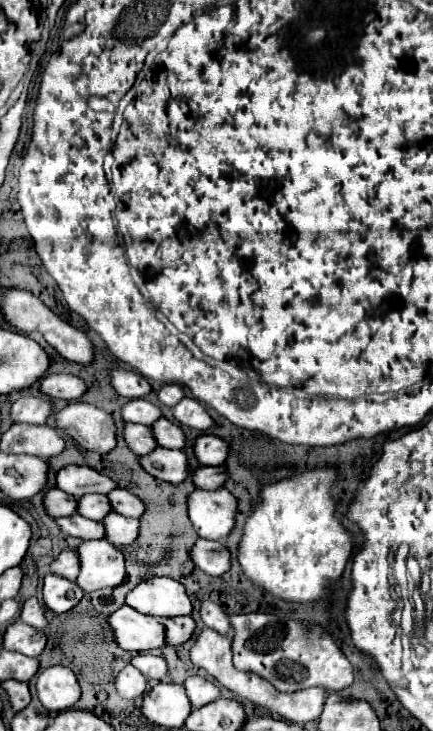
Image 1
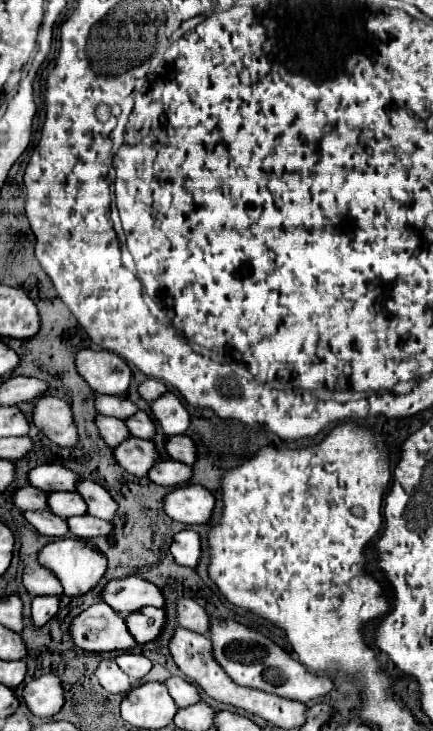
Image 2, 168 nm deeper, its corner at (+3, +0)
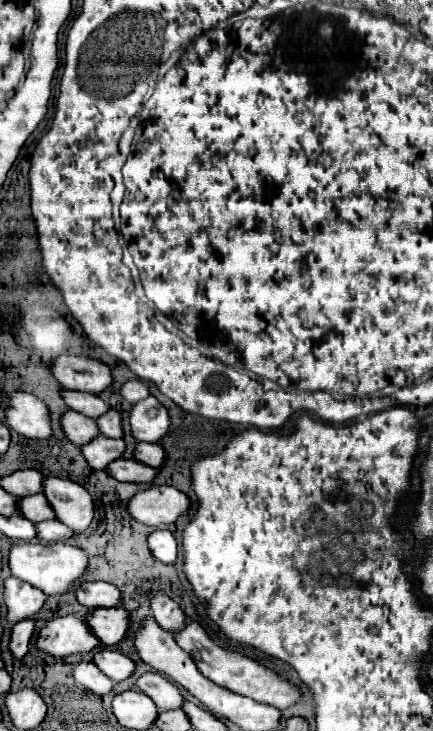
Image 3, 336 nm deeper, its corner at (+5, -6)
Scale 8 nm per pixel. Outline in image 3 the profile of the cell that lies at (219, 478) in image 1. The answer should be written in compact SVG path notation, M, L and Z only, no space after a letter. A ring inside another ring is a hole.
M118 459L116 463L112 463L112 467L106 469L106 473L110 473L118 481L130 483L152 483L158 477L156 469L146 467L136 459Z

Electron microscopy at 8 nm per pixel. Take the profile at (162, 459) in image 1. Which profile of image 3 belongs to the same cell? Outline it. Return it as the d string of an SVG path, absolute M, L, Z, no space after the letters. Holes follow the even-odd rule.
M96 437L92 443L80 447L84 457L88 459L92 469L106 469L112 461L120 459L126 451L126 441L122 439L108 439L108 437Z

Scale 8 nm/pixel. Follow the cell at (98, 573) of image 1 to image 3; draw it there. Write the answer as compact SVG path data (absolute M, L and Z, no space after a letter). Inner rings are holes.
M16 543L10 551L10 571L14 577L42 589L46 595L64 595L64 591L72 589L74 583L84 575L88 567L88 555L80 547L64 545L64 543Z

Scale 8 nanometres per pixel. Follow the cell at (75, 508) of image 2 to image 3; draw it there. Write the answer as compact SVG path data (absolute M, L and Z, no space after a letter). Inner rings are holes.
M42 493L40 495L28 495L28 497L20 499L20 515L30 519L32 523L56 519L56 513L52 511L52 505L48 503L48 499Z

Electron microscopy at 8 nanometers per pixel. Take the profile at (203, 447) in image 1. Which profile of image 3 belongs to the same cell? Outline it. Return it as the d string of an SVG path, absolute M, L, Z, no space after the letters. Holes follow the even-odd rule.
M138 443L136 445L136 451L134 451L134 457L140 461L140 463L146 463L150 467L162 467L168 459L168 455L164 453L164 447L160 443Z

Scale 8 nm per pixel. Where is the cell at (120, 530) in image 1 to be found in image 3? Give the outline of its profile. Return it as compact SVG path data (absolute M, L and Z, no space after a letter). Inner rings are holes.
M44 521L44 523L38 523L36 527L38 527L38 539L42 539L46 543L66 541L74 535L74 531L60 521Z

